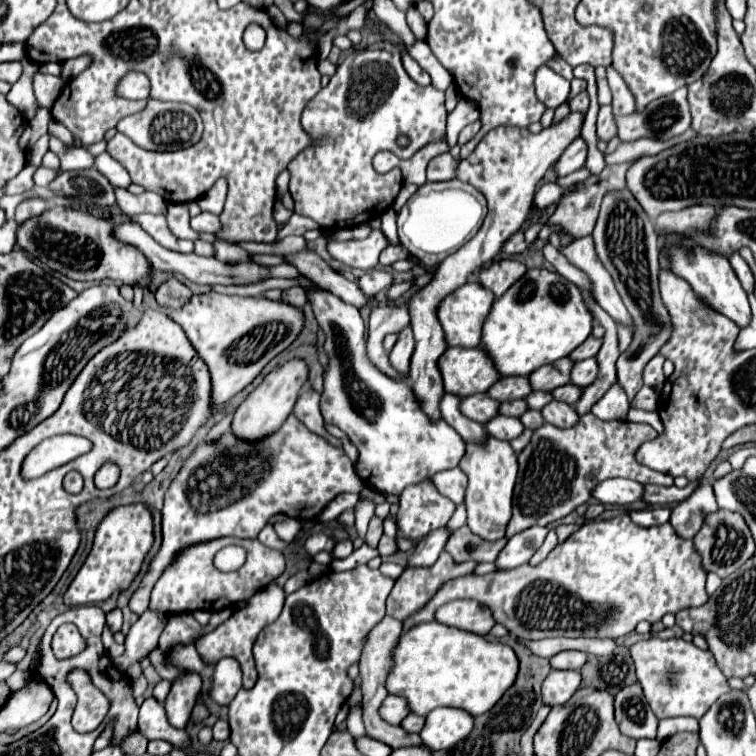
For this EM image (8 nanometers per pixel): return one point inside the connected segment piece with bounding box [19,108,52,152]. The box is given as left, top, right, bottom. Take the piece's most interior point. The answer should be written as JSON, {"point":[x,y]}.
{"point":[38,127]}

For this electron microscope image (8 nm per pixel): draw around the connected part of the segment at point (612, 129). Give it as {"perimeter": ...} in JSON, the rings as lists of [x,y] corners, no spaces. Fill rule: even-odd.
{"perimeter":[[[600,106],[596,126],[599,140],[610,142],[616,136],[616,124],[614,124],[614,116],[612,116],[612,106]]]}

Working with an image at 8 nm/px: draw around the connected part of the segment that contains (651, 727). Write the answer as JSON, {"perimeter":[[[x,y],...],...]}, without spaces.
{"perimeter":[[[638,682],[624,686],[616,694],[616,722],[620,726],[620,732],[626,736],[632,736],[636,740],[656,738],[658,718],[652,714]]]}

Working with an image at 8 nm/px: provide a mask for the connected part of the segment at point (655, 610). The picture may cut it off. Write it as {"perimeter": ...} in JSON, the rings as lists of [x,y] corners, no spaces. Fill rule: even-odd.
{"perimeter":[[[628,514],[616,516],[612,520],[592,520],[586,522],[574,536],[558,544],[546,560],[538,566],[522,564],[512,570],[498,570],[486,576],[470,574],[456,578],[442,586],[442,590],[414,616],[404,622],[404,630],[434,620],[434,612],[452,600],[472,598],[490,608],[494,620],[508,628],[512,636],[540,640],[550,636],[568,636],[568,638],[622,638],[630,634],[638,622],[658,622],[664,614],[676,614],[686,608],[696,608],[708,602],[706,594],[706,570],[700,566],[700,554],[694,548],[692,540],[678,538],[674,528],[666,522],[660,526],[642,528],[636,526]]]}

